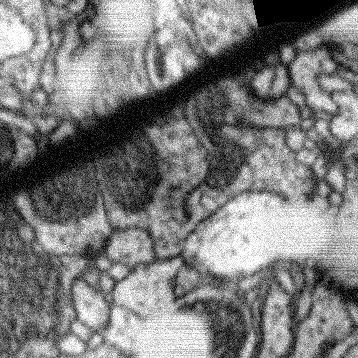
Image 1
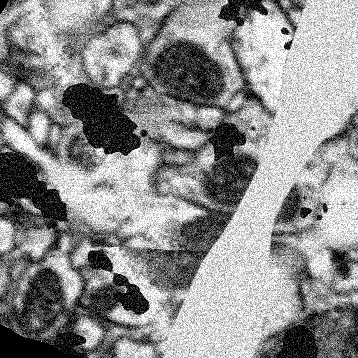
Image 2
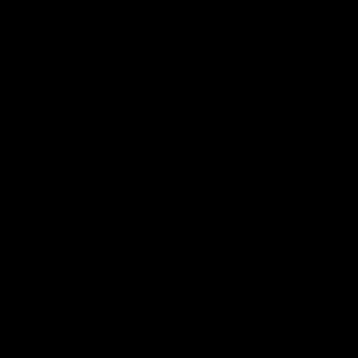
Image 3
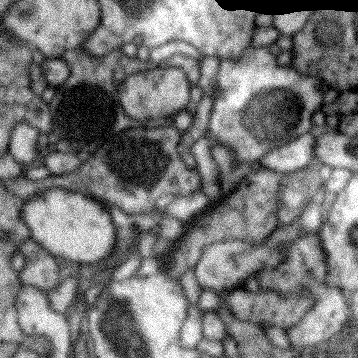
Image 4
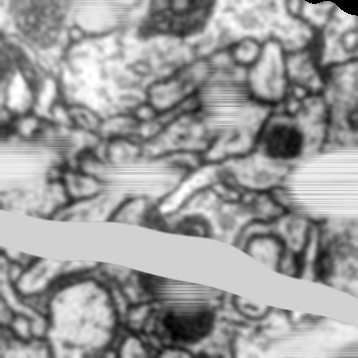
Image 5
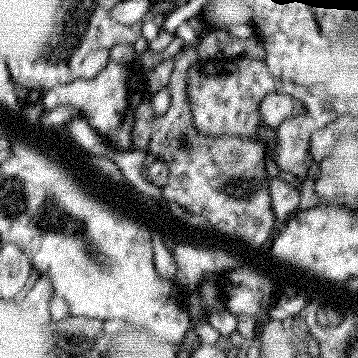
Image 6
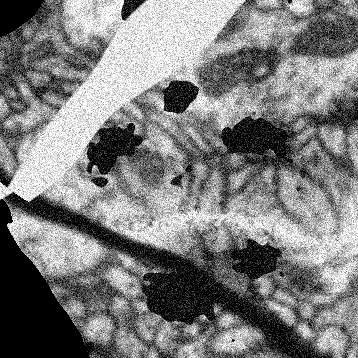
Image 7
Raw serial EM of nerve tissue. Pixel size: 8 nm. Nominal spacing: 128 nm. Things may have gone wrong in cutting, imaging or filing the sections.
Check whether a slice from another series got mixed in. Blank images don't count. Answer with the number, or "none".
none

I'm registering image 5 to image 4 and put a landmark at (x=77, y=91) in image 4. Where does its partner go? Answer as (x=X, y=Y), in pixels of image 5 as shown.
(x=209, y=335)

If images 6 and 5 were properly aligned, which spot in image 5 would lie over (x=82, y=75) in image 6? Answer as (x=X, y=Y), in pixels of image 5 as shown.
(x=325, y=131)

